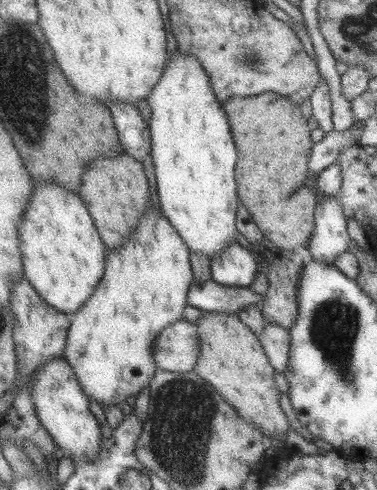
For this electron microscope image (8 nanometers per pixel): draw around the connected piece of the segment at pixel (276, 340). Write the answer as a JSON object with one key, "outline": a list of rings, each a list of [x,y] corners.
{"outline":[[[265,324],[257,338],[273,371],[283,374],[290,353],[289,330],[278,324]]]}

